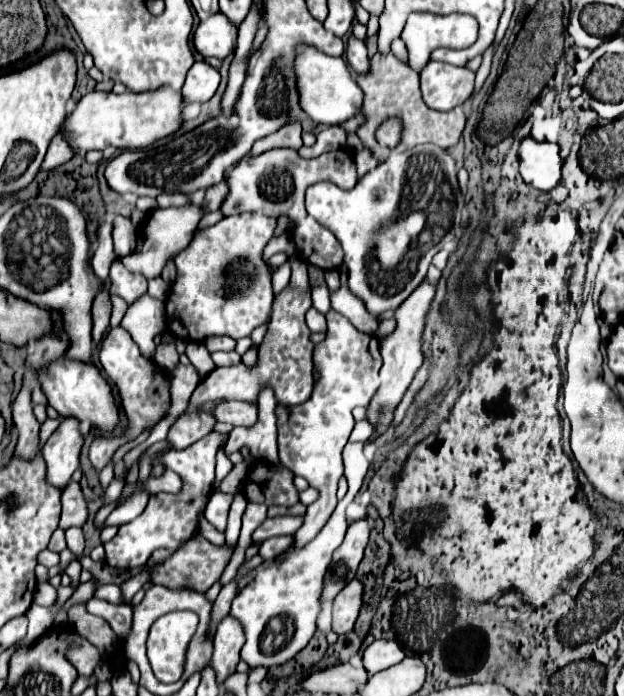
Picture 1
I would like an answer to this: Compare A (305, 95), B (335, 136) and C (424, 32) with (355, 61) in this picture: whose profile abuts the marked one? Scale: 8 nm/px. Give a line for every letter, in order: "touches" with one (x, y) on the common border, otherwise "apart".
A: touches (349, 66)
B: apart
C: apart

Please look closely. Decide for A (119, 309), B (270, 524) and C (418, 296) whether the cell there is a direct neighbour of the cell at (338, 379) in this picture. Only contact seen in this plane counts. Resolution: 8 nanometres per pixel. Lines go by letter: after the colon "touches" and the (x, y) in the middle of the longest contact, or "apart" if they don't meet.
A: apart
B: touches (299, 527)
C: touches (379, 373)

